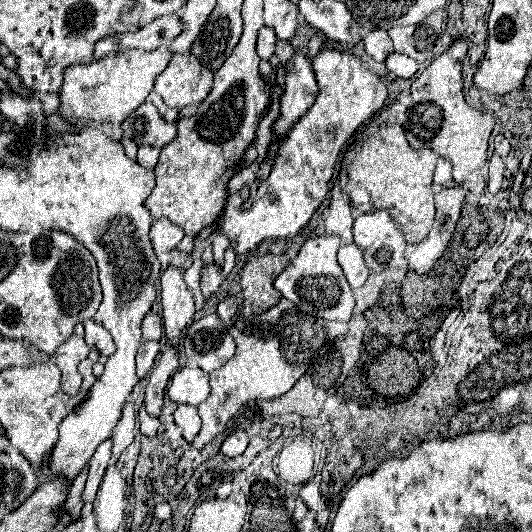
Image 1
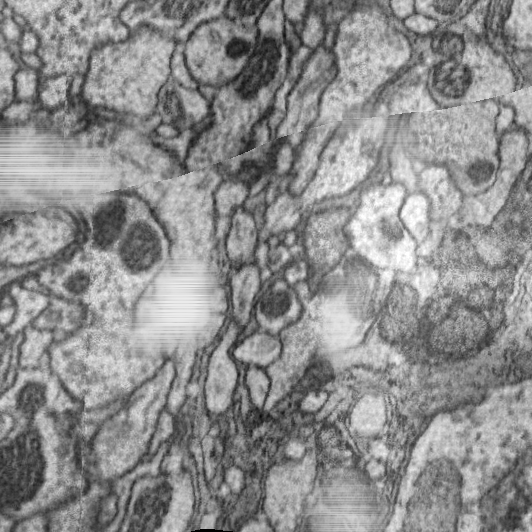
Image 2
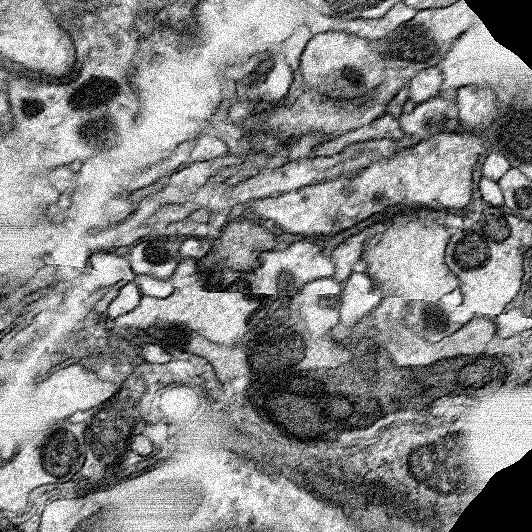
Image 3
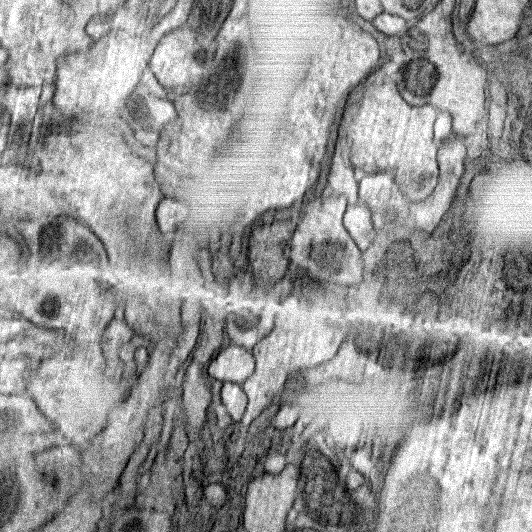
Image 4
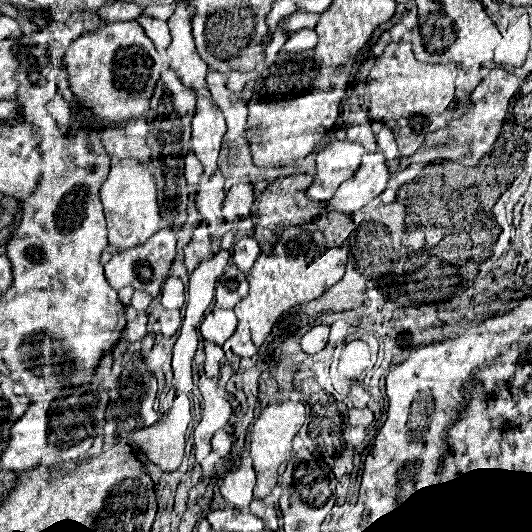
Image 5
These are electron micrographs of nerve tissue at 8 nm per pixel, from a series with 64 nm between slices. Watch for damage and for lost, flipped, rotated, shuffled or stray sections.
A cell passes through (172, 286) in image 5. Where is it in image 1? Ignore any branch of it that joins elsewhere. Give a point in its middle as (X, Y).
(152, 327)

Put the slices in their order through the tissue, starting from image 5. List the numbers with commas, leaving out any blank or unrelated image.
5, 3, 2, 4, 1

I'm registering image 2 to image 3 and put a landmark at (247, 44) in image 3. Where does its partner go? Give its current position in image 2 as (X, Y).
(148, 106)

